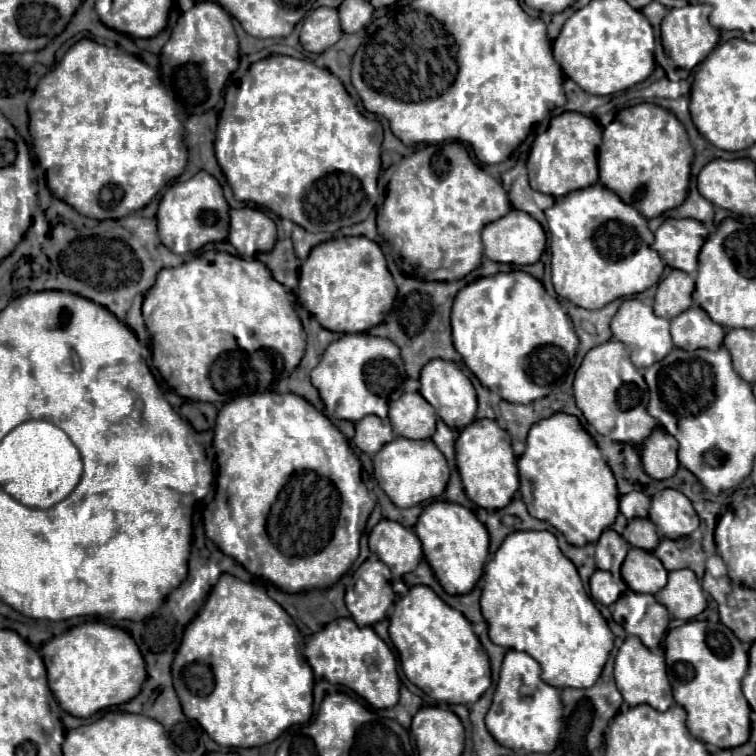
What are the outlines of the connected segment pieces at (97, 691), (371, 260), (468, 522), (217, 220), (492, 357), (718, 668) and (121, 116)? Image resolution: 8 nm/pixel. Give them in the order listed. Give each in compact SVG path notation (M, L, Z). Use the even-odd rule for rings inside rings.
M85 622L51 638L41 648L49 688L59 706L77 718L89 718L97 710L119 706L135 698L147 678L145 660L133 638L105 622Z
M343 236L313 248L301 266L297 300L317 318L317 322L339 334L367 332L383 322L391 310L397 286L387 270L381 248L365 236Z
M431 502L423 508L415 534L423 544L425 558L433 568L437 580L447 594L467 594L473 590L475 582L482 577L489 556L489 532L477 520L477 516L455 502Z
M197 172L191 180L187 182L177 182L173 184L161 198L159 210L157 210L157 226L159 226L159 238L161 242L175 254L187 254L195 252L207 242L221 242L229 234L229 204L223 198L223 190L219 182L207 174L207 172Z
M521 270L479 278L457 292L451 310L453 346L463 356L465 366L485 388L513 404L529 404L551 394L553 388L563 382L579 346L573 324L561 310L557 298L551 298L543 284L535 280L537 278Z
M691 620L679 628L673 628L665 638L665 662L667 662L667 676L673 686L673 698L677 704L681 704L687 710L687 728L693 738L707 742L707 744L715 744L719 748L735 748L749 740L751 708L741 692L741 680L747 672L747 652L743 648L743 644L737 640L737 636L727 626L715 626L709 622ZM715 630L723 632L721 634L723 646L719 644L719 648L723 648L723 654L717 654L709 644L711 642L709 636L713 636Z
M89 38L79 40L77 44L73 44L67 54L63 56L63 60L51 68L37 84L33 98L29 100L29 132L31 132L32 152L34 152L39 166L45 170L47 174L47 186L51 188L51 192L61 198L63 202L67 202L71 208L75 208L77 212L81 212L83 216L95 218L95 220L105 220L105 218L123 218L129 216L141 208L145 208L155 194L171 180L175 180L177 176L183 174L187 164L187 148L183 140L183 124L177 118L177 100L173 98L173 94L169 92L159 80L159 74L147 66L143 60L139 60L137 56L127 54L120 47L107 48L105 45L97 44Z

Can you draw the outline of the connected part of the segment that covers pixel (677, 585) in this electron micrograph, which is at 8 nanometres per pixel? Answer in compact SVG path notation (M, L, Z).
M673 570L669 572L667 586L655 594L657 602L661 602L671 616L679 620L691 620L701 614L707 606L703 588L691 570Z

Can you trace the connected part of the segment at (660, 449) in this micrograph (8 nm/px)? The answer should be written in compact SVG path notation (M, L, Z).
M657 426L651 436L641 444L639 456L643 470L655 480L671 478L679 468L677 440L661 426Z

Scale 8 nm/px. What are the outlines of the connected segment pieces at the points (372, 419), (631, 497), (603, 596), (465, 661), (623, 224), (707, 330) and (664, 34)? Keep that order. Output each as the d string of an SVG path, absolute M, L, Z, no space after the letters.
M365 416L365 420L359 420L355 424L353 442L361 452L369 456L377 454L389 440L393 440L393 430L387 420L381 420L377 416Z
M629 492L619 498L619 508L625 518L647 518L649 502L649 496L643 492Z
M595 570L595 574L589 580L589 590L591 590L591 596L597 602L609 606L609 604L613 604L619 598L619 594L623 592L623 586L613 580L611 572Z
M417 584L405 596L397 598L391 614L389 636L399 652L401 668L411 684L421 688L429 698L447 704L471 704L481 698L481 694L491 686L491 666L485 648L475 636L473 626L459 610L445 604L429 586Z
M593 184L589 188L571 192L557 198L557 202L545 210L551 250L551 276L557 296L571 300L581 308L603 308L605 304L639 294L659 282L665 264L653 246L653 232L647 228L647 220L631 206L625 204L615 192L609 192L603 184Z
M691 306L671 320L671 336L673 344L683 350L717 350L721 346L725 330L719 324L713 324L703 308Z
M697 4L697 6L683 6L683 8L671 8L667 16L661 22L661 44L665 52L671 56L675 66L685 70L695 68L699 62L705 60L705 56L715 48L719 42L719 30L715 30L709 24L709 12L711 8L707 4Z

